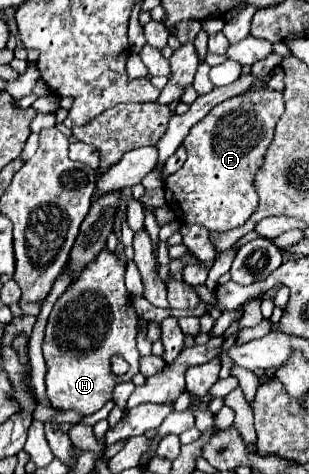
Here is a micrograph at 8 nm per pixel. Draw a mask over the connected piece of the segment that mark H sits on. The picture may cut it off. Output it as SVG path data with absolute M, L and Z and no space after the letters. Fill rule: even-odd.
M103 250L91 266L59 296L55 302L43 340L43 356L47 364L45 384L47 396L53 408L75 410L83 416L103 408L119 382L131 382L139 372L139 352L137 352L137 332L139 314L131 306L129 292L123 284L125 264ZM111 356L123 356L129 362L129 372L117 376L111 372Z

